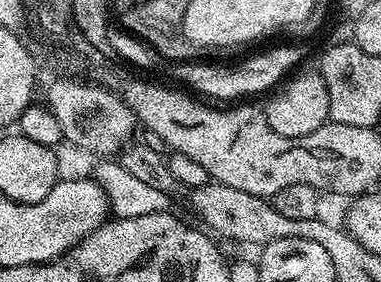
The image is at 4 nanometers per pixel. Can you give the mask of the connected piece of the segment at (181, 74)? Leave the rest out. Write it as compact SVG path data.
M271 47L268 51L267 48L260 50L259 56L254 59L254 62L249 62L246 66L243 65L243 70L239 72L234 72L231 65L214 67L211 63L183 63L184 61L171 61L166 64L168 75L166 78L170 80L172 84L182 85L184 88L190 89L200 96L210 97L215 101L239 101L242 100L239 99L242 95L255 95L258 91L267 90L267 92L270 92L280 80L290 76L292 72L294 72L291 70L293 70L302 59L303 51L299 47Z

